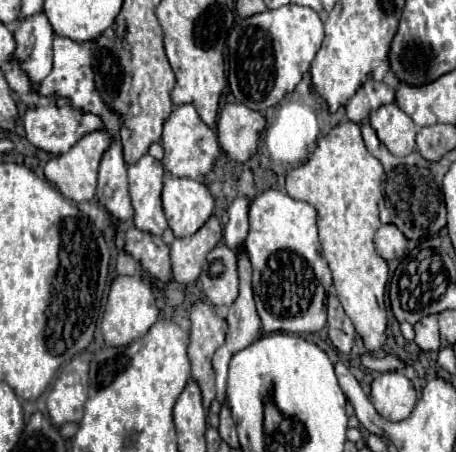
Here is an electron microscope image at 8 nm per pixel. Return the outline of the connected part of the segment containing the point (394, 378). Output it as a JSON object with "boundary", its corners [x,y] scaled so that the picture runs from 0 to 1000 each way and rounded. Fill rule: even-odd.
{"boundary":[[[838,825],[816,843],[811,883],[825,909],[851,931],[886,931],[912,896],[912,861],[904,843],[873,825]]]}

